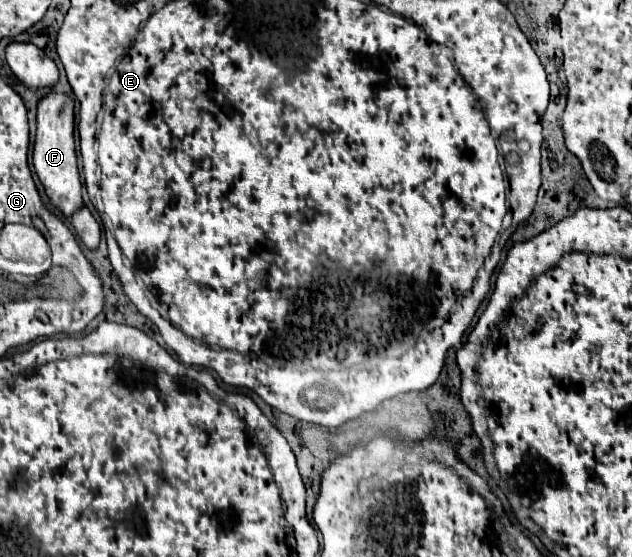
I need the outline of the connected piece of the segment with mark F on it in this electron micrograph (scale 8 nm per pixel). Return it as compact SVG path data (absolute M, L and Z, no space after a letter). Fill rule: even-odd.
M48 93L38 103L38 129L34 139L32 163L42 181L50 203L64 215L72 215L82 203L82 181L78 173L78 159L74 147L74 97L68 93Z

